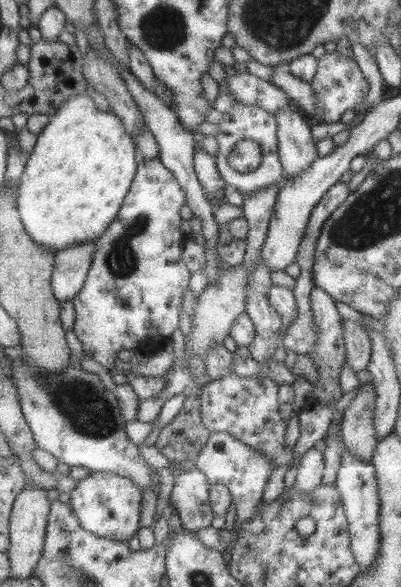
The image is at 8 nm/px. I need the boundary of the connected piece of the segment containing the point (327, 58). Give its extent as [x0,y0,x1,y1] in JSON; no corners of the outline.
[311,52,368,123]

